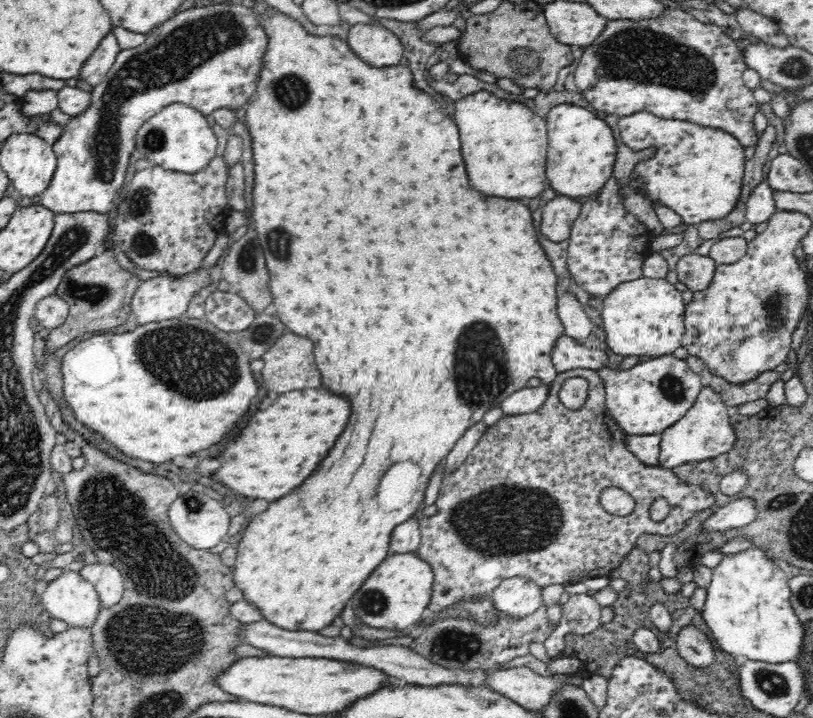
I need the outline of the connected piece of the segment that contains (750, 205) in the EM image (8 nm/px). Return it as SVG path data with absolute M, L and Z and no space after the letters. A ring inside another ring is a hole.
M767 181L759 182L750 191L746 203L746 218L748 222L755 225L768 221L778 211L776 199L774 199L775 190Z

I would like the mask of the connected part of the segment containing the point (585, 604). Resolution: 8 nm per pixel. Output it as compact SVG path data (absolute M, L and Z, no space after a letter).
M592 593L570 595L563 606L559 624L544 642L547 654L556 657L566 653L568 650L564 639L568 634L584 636L600 628L603 623L602 610Z

